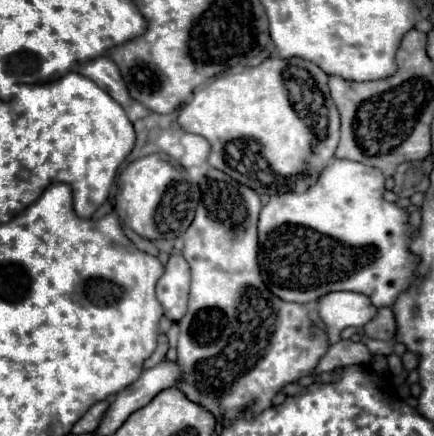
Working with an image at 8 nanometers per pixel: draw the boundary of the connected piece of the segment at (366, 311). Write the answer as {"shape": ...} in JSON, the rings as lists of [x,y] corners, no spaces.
{"shape":[[[330,292],[318,300],[318,314],[328,326],[328,336],[338,336],[348,326],[364,326],[376,316],[378,308],[368,296],[356,292]]]}

